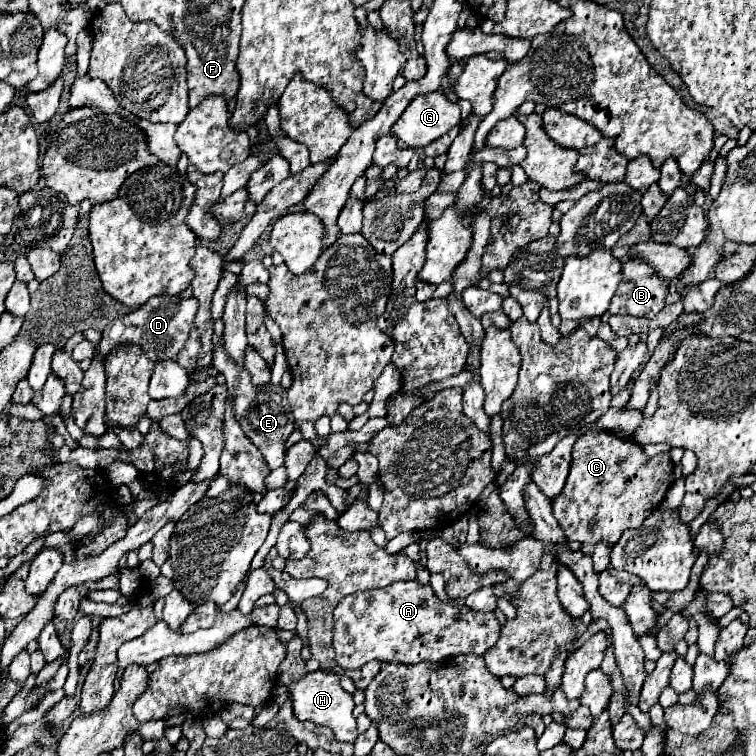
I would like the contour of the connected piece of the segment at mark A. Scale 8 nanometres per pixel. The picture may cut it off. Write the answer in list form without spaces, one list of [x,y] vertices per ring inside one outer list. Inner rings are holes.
[[[417,580],[349,594],[337,604],[333,620],[335,660],[347,670],[357,670],[371,660],[417,664],[423,660],[437,662],[457,654],[481,656],[485,648],[497,642],[501,628],[493,612],[473,612],[467,606],[441,602],[431,586],[423,586]]]

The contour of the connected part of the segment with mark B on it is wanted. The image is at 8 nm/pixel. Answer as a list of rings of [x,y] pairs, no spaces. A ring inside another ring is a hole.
[[[627,260],[621,268],[623,280],[609,304],[609,314],[629,314],[653,318],[661,312],[669,294],[665,280],[657,278],[649,264]]]

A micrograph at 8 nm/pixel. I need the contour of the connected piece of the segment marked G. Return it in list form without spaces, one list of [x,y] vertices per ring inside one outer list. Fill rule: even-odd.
[[[443,92],[417,96],[393,124],[395,136],[413,148],[423,148],[461,124],[459,106]]]

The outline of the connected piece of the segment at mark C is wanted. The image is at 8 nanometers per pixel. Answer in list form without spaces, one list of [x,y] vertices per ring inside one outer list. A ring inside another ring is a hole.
[[[589,430],[579,436],[573,444],[571,452],[571,470],[567,476],[567,484],[563,492],[553,498],[553,510],[557,510],[557,522],[563,528],[567,540],[577,540],[583,544],[583,552],[591,554],[595,542],[605,540],[607,544],[615,544],[621,534],[629,528],[637,528],[663,500],[667,488],[673,484],[673,464],[669,454],[657,454],[649,458],[641,446],[629,438],[621,438],[609,430]]]

